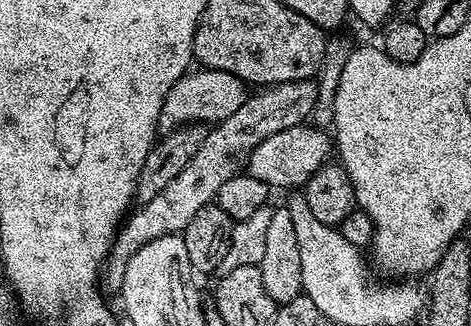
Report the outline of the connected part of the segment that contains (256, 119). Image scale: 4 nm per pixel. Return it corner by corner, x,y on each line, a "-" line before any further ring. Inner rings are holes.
314,79
294,80
288,84
272,84
258,89
256,94
248,95
245,106
241,106
229,118
219,121
208,131
205,142
189,158
189,166
161,190
161,194
149,198
149,202
139,204
124,219
119,235
115,237
115,243
111,245
111,254
107,257
101,273
101,288
104,293
122,293
125,282
125,266
129,266
129,258
145,242
153,242
153,238
162,236
174,236
183,233
193,222
197,210
201,210
206,204
214,201
215,195
221,190
229,178
237,175
235,163
246,161
254,148
265,138
279,133
281,130
289,130
289,126
297,126
304,123
307,115
315,108
319,100
319,88

